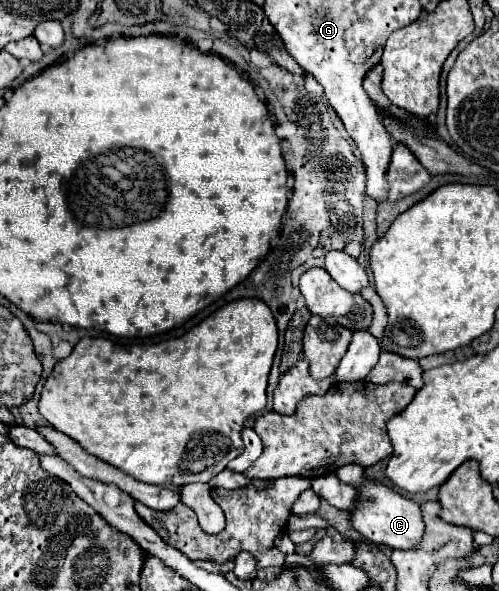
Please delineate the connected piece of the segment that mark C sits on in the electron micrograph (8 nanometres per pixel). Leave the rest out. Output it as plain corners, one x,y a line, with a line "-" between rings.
346,464
336,470
336,476
340,478
340,482
360,488
360,504
356,506
356,512
352,512
354,528
362,532
362,536
368,538
370,542
384,544
390,548
400,548
400,550
414,548
422,540
424,528
426,528
420,506
414,500
400,496
398,492
394,492
384,484
380,486
380,484
368,482
362,474
364,474
364,468
360,464

